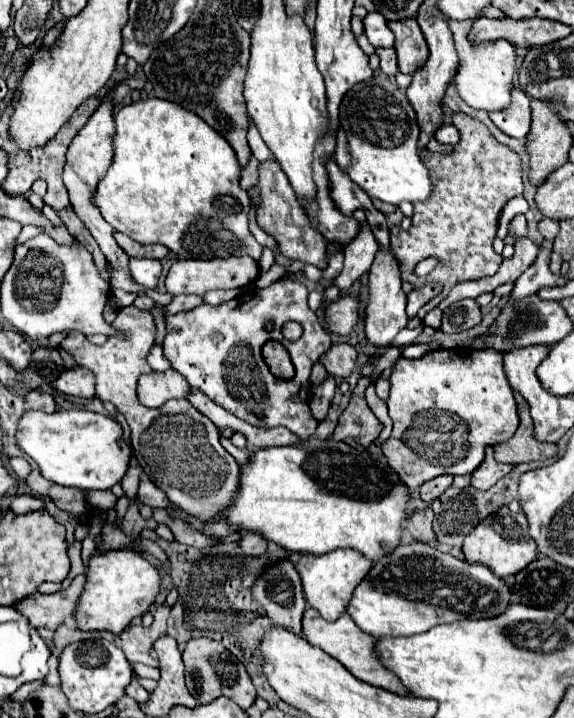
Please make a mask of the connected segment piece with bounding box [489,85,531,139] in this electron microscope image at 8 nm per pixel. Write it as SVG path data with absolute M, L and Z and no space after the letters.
M513 85L511 89L511 103L509 109L501 109L497 113L489 113L489 119L509 137L525 139L531 127L531 107L529 107L529 97Z

